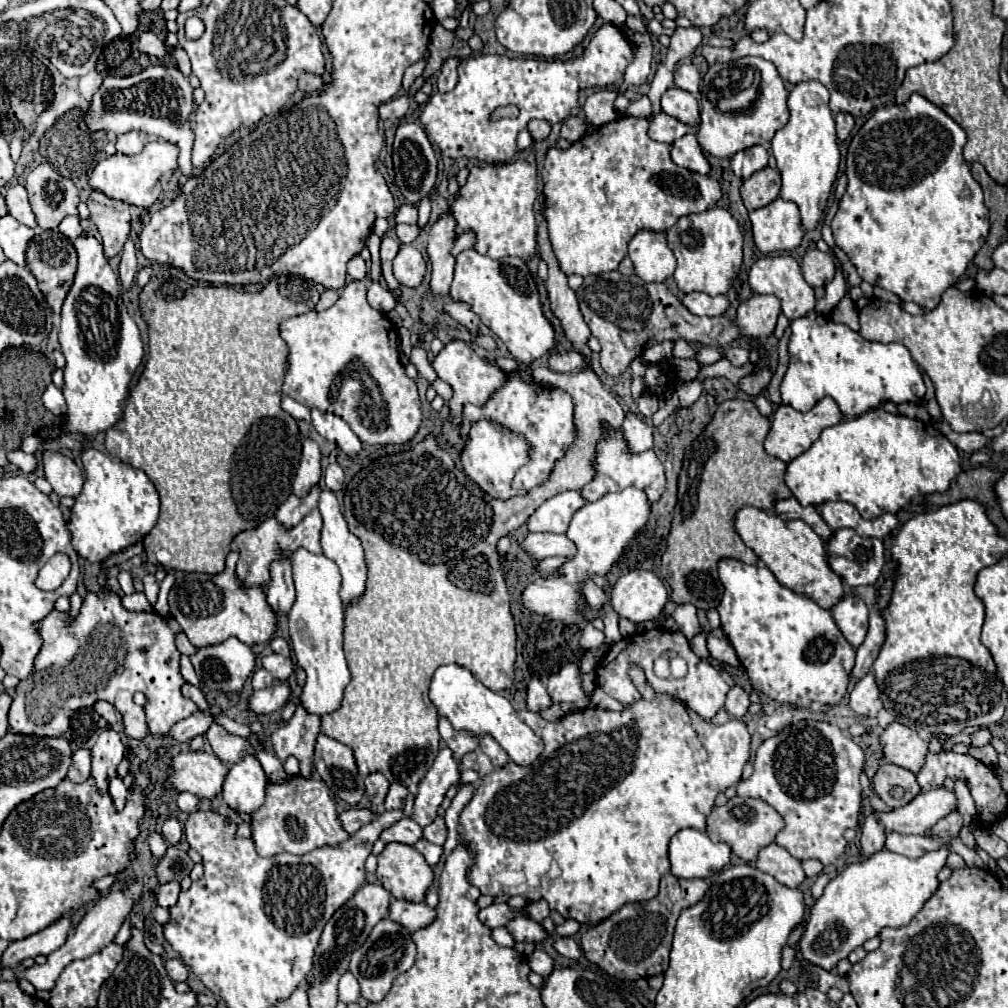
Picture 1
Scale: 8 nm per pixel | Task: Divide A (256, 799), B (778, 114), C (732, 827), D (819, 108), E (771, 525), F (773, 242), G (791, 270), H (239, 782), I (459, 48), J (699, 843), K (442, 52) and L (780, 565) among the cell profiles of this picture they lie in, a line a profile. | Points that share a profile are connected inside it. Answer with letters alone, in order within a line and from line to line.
A H
B
C
D
E L
F
G
I K
J

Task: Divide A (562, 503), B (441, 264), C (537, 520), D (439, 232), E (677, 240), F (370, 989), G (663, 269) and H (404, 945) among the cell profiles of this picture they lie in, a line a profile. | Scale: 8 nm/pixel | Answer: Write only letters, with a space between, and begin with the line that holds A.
A C
B D
E
F H
G

